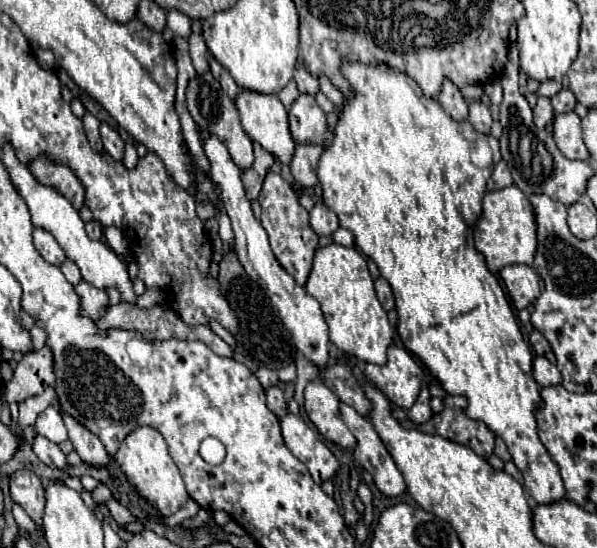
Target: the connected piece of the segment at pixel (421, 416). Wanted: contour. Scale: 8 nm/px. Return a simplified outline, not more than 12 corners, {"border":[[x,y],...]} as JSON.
{"border":[[420,389],[408,419],[416,425],[432,417],[430,391]]}

